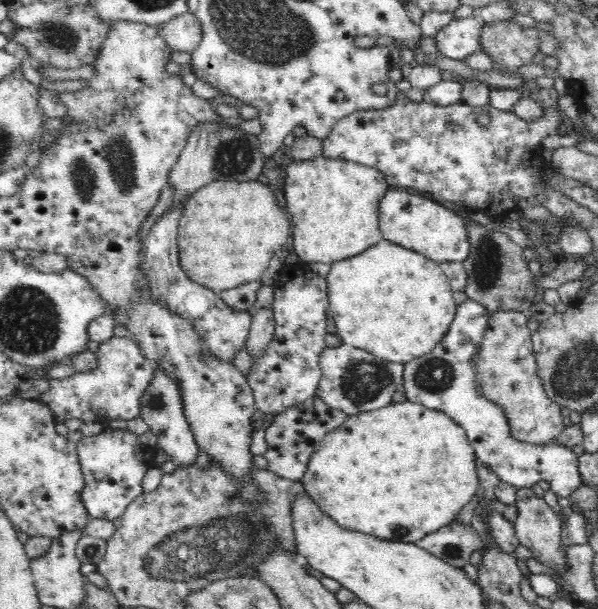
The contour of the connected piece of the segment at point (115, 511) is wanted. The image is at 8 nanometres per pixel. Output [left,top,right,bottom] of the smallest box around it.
[77,424,150,521]

